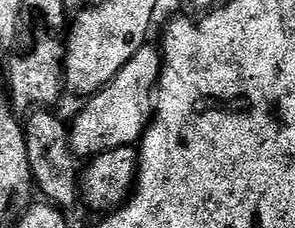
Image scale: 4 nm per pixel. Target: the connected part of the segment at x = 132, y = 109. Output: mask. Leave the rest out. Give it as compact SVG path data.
M145 47L129 59L126 67L83 102L84 110L70 121L68 142L77 158L93 159L114 148L135 146L142 136L146 119L154 112L156 83L160 79L162 53L159 48Z

